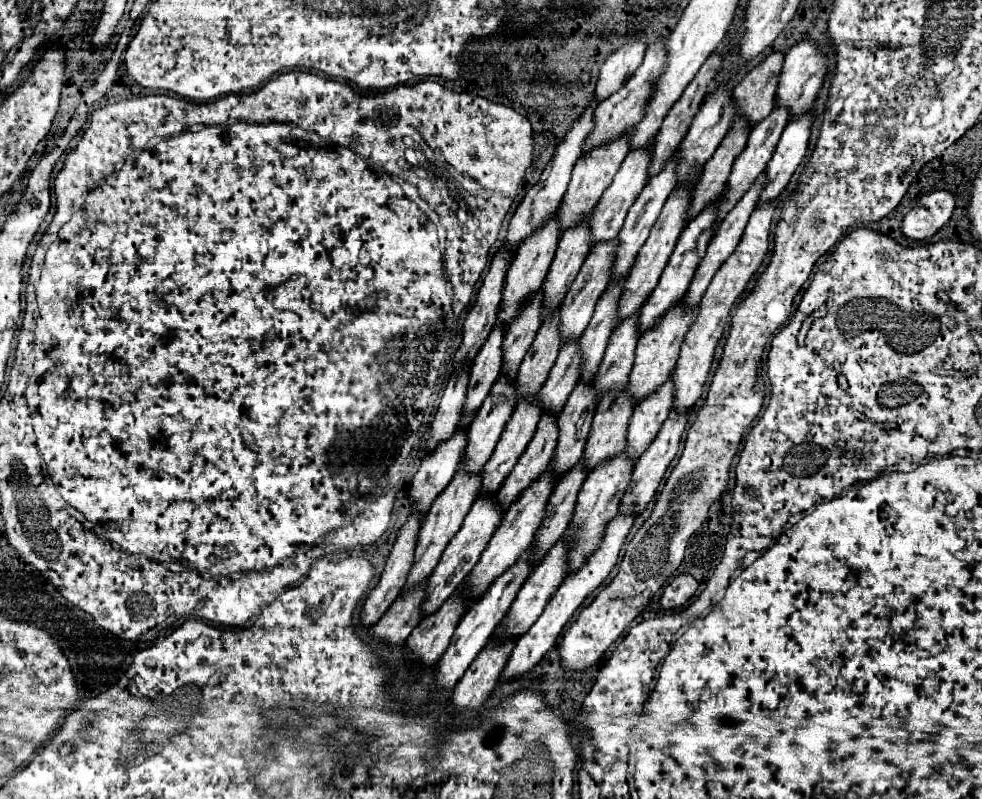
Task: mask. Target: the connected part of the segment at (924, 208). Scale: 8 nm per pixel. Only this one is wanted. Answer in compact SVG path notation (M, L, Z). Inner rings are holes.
M935 190L923 196L917 206L903 218L901 232L919 242L931 238L941 226L947 224L955 210L955 194L949 190Z

